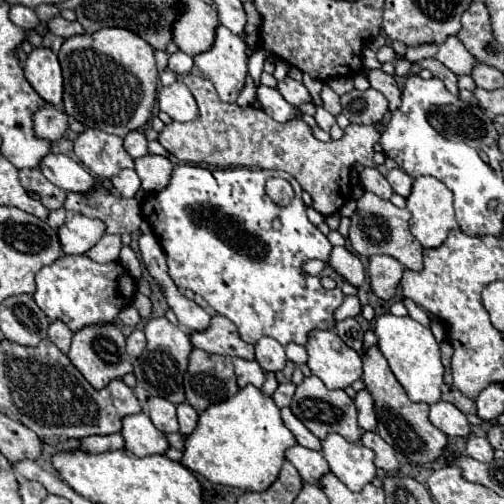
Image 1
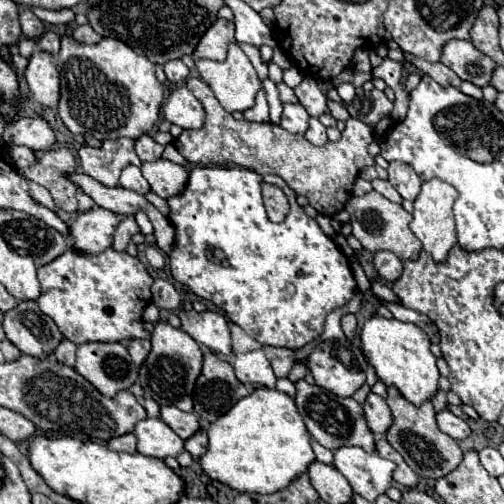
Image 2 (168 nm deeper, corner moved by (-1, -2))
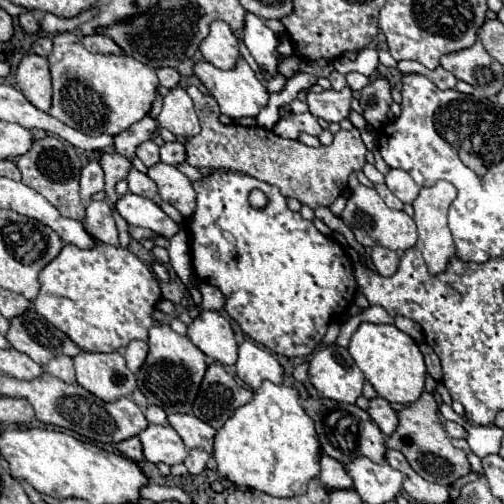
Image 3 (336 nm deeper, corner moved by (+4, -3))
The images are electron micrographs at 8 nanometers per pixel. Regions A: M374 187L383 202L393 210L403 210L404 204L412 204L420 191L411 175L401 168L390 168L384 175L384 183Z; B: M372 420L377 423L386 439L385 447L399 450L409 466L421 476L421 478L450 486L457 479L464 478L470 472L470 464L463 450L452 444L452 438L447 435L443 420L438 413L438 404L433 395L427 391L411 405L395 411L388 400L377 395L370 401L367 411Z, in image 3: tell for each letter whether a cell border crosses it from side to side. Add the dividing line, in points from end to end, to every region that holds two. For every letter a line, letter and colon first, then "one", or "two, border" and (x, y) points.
A: two, border (384, 182), (386, 187), (403, 205)
B: two, border (396, 412), (398, 423), (385, 438)

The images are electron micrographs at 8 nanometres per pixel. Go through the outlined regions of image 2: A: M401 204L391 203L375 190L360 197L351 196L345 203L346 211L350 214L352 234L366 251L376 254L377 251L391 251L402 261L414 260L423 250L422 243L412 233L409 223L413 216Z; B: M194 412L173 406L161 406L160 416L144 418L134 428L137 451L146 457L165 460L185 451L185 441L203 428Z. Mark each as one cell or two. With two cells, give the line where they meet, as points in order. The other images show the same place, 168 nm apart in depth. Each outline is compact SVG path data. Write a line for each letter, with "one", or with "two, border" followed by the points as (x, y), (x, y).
A: one
B: two, border (158, 417), (172, 429), (184, 442)

